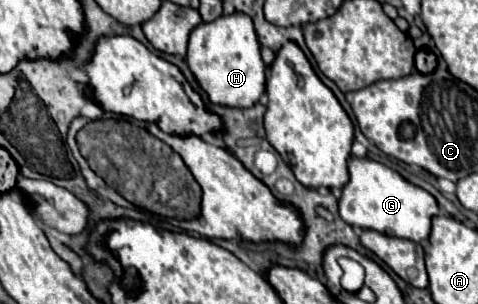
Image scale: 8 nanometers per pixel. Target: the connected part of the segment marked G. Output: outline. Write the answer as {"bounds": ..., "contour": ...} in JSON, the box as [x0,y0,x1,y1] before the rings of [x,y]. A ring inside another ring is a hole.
{"bounds":[339,158,439,242],"contour":[[[369,158],[349,160],[349,182],[339,200],[339,214],[349,226],[375,230],[393,238],[423,242],[431,232],[431,218],[439,212],[435,198],[419,186],[403,180],[395,170]]]}

